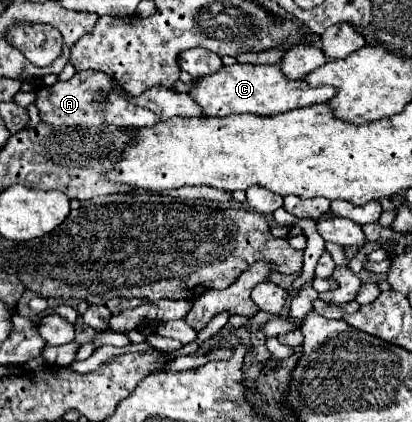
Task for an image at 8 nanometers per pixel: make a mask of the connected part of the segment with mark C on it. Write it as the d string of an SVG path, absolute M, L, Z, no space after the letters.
M232 65L222 67L218 73L202 77L196 87L192 87L190 97L202 105L204 113L210 117L226 117L234 113L256 113L256 115L278 115L300 107L310 107L316 103L326 103L334 97L330 85L310 87L306 81L290 81L280 73L280 65Z

